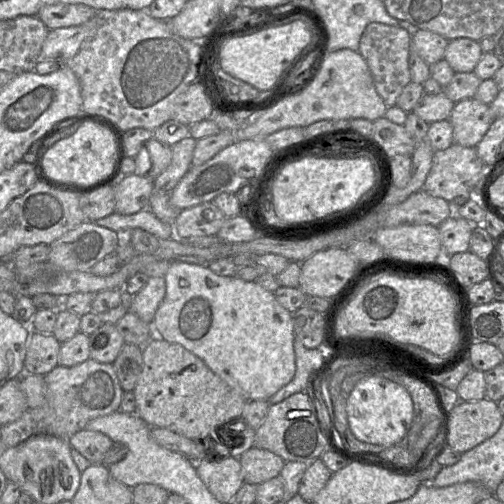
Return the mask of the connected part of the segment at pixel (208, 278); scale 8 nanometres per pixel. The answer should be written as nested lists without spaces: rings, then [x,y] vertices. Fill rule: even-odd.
[[[171,262],[170,268],[164,276],[164,279],[166,282],[166,294],[157,309],[152,322],[154,336],[160,337],[171,343],[182,345],[188,351],[202,359],[215,374],[241,392],[247,400],[268,401],[271,396],[293,379],[296,371],[296,359],[294,352],[295,335],[292,313],[277,302],[274,293],[266,290],[257,282],[244,281],[239,277],[220,276],[210,270],[208,265],[197,265],[185,262]]]

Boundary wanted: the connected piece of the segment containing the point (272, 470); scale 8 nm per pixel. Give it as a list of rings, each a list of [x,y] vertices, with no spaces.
[[[251,447],[238,457],[244,483],[260,485],[272,478],[278,477],[285,465],[285,460],[273,452]]]

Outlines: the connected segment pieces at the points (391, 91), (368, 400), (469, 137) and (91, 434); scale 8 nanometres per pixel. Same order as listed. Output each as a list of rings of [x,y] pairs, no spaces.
[[[370,23],[362,33],[358,52],[366,61],[371,72],[376,91],[387,108],[395,106],[403,88],[411,82],[409,68],[411,35],[399,26]]]
[[[364,377],[352,390],[347,403],[347,418],[352,434],[364,443],[391,447],[408,433],[414,419],[414,406],[408,391],[383,377]]]
[[[468,98],[454,104],[448,120],[453,127],[454,143],[475,148],[492,124],[493,114],[489,105]]]
[[[80,430],[68,442],[92,464],[102,464],[105,454],[113,445],[110,437],[99,431]]]

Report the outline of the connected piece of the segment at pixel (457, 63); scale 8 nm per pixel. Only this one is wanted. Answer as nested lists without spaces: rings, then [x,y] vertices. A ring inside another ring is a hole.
[[[456,38],[449,41],[444,52],[444,60],[448,62],[455,73],[472,72],[483,54],[478,41]]]

